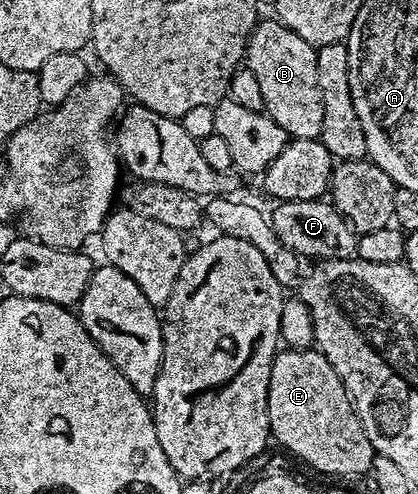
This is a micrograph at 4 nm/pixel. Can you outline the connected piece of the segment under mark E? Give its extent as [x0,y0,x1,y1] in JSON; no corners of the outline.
[266,348,376,477]

